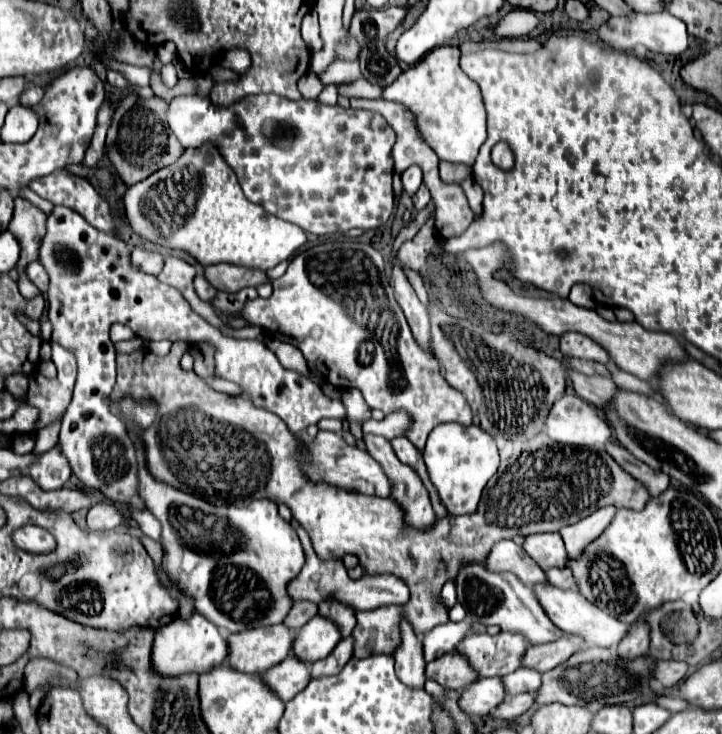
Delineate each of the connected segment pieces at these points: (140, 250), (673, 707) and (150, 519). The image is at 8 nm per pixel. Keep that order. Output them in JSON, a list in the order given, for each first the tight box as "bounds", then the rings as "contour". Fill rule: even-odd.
[{"bounds":[131,245,163,275],"contour":[[[141,245],[133,247],[131,261],[133,261],[133,265],[137,265],[141,271],[145,271],[149,275],[157,275],[163,269],[163,253],[141,247]]]},{"bounds":[657,697,689,713],"contour":[[[659,697],[657,703],[659,703],[661,707],[665,707],[665,709],[669,709],[671,713],[677,713],[677,711],[683,711],[683,709],[689,707],[687,701],[683,701],[683,699],[679,699],[679,697]]]},{"bounds":[131,509,161,541],"contour":[[[131,509],[131,517],[137,521],[139,529],[141,529],[147,537],[159,541],[159,533],[161,533],[159,521],[157,521],[147,509]]]}]

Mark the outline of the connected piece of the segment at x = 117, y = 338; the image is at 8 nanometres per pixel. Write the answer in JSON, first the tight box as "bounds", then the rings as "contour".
{"bounds":[110,323,135,343],"contour":[[[115,323],[115,325],[112,325],[110,328],[110,339],[113,343],[129,340],[133,337],[135,337],[135,333],[133,333],[129,327],[125,327],[125,325]]]}

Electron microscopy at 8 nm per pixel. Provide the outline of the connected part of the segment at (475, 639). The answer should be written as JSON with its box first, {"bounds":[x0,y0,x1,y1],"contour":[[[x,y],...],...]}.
{"bounds":[457,633,531,677],"contour":[[[521,633],[469,635],[457,647],[469,657],[479,677],[505,677],[517,671],[531,643]]]}

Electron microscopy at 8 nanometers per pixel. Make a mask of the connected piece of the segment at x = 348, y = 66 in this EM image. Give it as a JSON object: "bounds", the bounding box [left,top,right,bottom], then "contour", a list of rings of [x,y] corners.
{"bounds":[327,61,361,85],"contour":[[[335,61],[335,63],[331,63],[331,67],[327,71],[329,71],[329,77],[331,77],[331,83],[335,83],[335,85],[353,83],[353,81],[357,81],[361,77],[357,61],[351,61],[351,63]]]}

